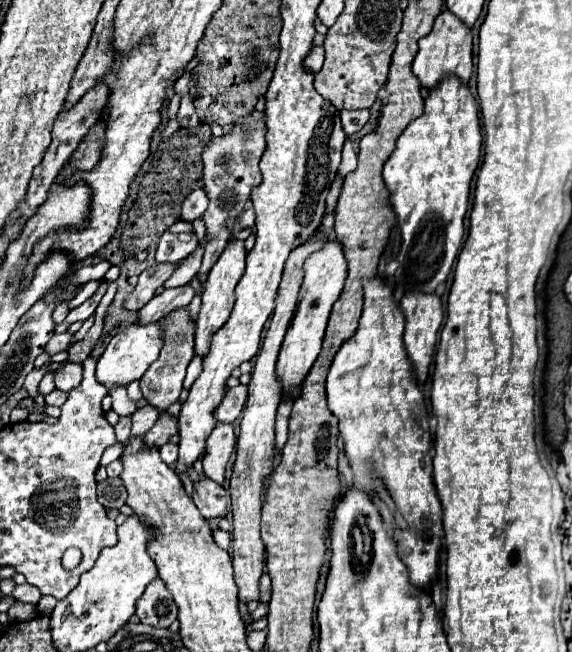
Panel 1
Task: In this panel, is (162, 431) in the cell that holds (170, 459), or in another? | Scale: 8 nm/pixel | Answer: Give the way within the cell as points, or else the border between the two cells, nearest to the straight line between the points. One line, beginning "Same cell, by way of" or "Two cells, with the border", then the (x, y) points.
Two cells, with the border (159, 449), (162, 446), (164, 446), (164, 444), (167, 444), (170, 441)

